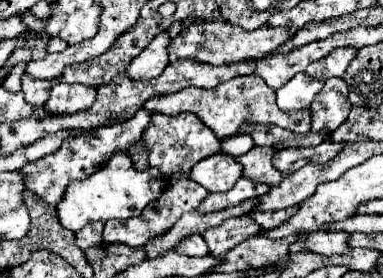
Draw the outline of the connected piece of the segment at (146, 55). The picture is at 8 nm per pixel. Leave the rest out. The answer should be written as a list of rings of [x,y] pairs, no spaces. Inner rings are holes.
[[[162,32],[156,36],[126,68],[126,76],[134,82],[138,80],[152,80],[160,76],[160,72],[168,66],[168,52],[166,46],[170,44],[170,36]]]

